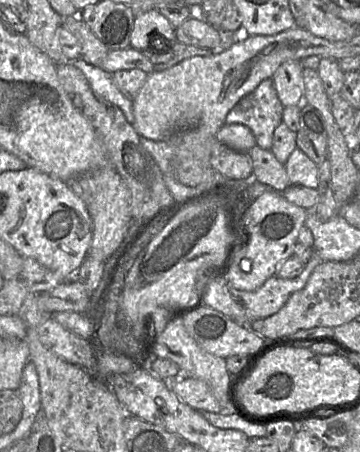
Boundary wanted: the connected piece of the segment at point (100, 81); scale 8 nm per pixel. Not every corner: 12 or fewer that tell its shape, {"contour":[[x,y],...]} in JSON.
{"contour":[[82,58],[65,60],[83,73],[96,94],[117,106],[133,123],[132,101],[112,73]]}

